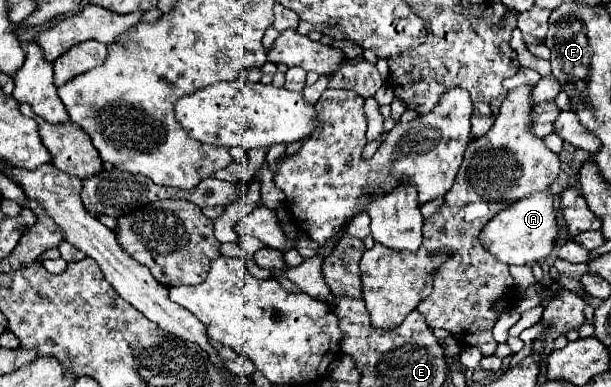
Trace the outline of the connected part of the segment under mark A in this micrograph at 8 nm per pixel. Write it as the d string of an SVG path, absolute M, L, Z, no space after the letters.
M544 191L544 193L534 193L530 197L524 197L512 203L510 207L502 209L494 219L490 219L484 225L480 233L480 241L482 247L490 251L490 255L500 263L528 265L528 263L542 261L550 255L556 235L558 229L556 229L556 215L552 207L552 193Z

